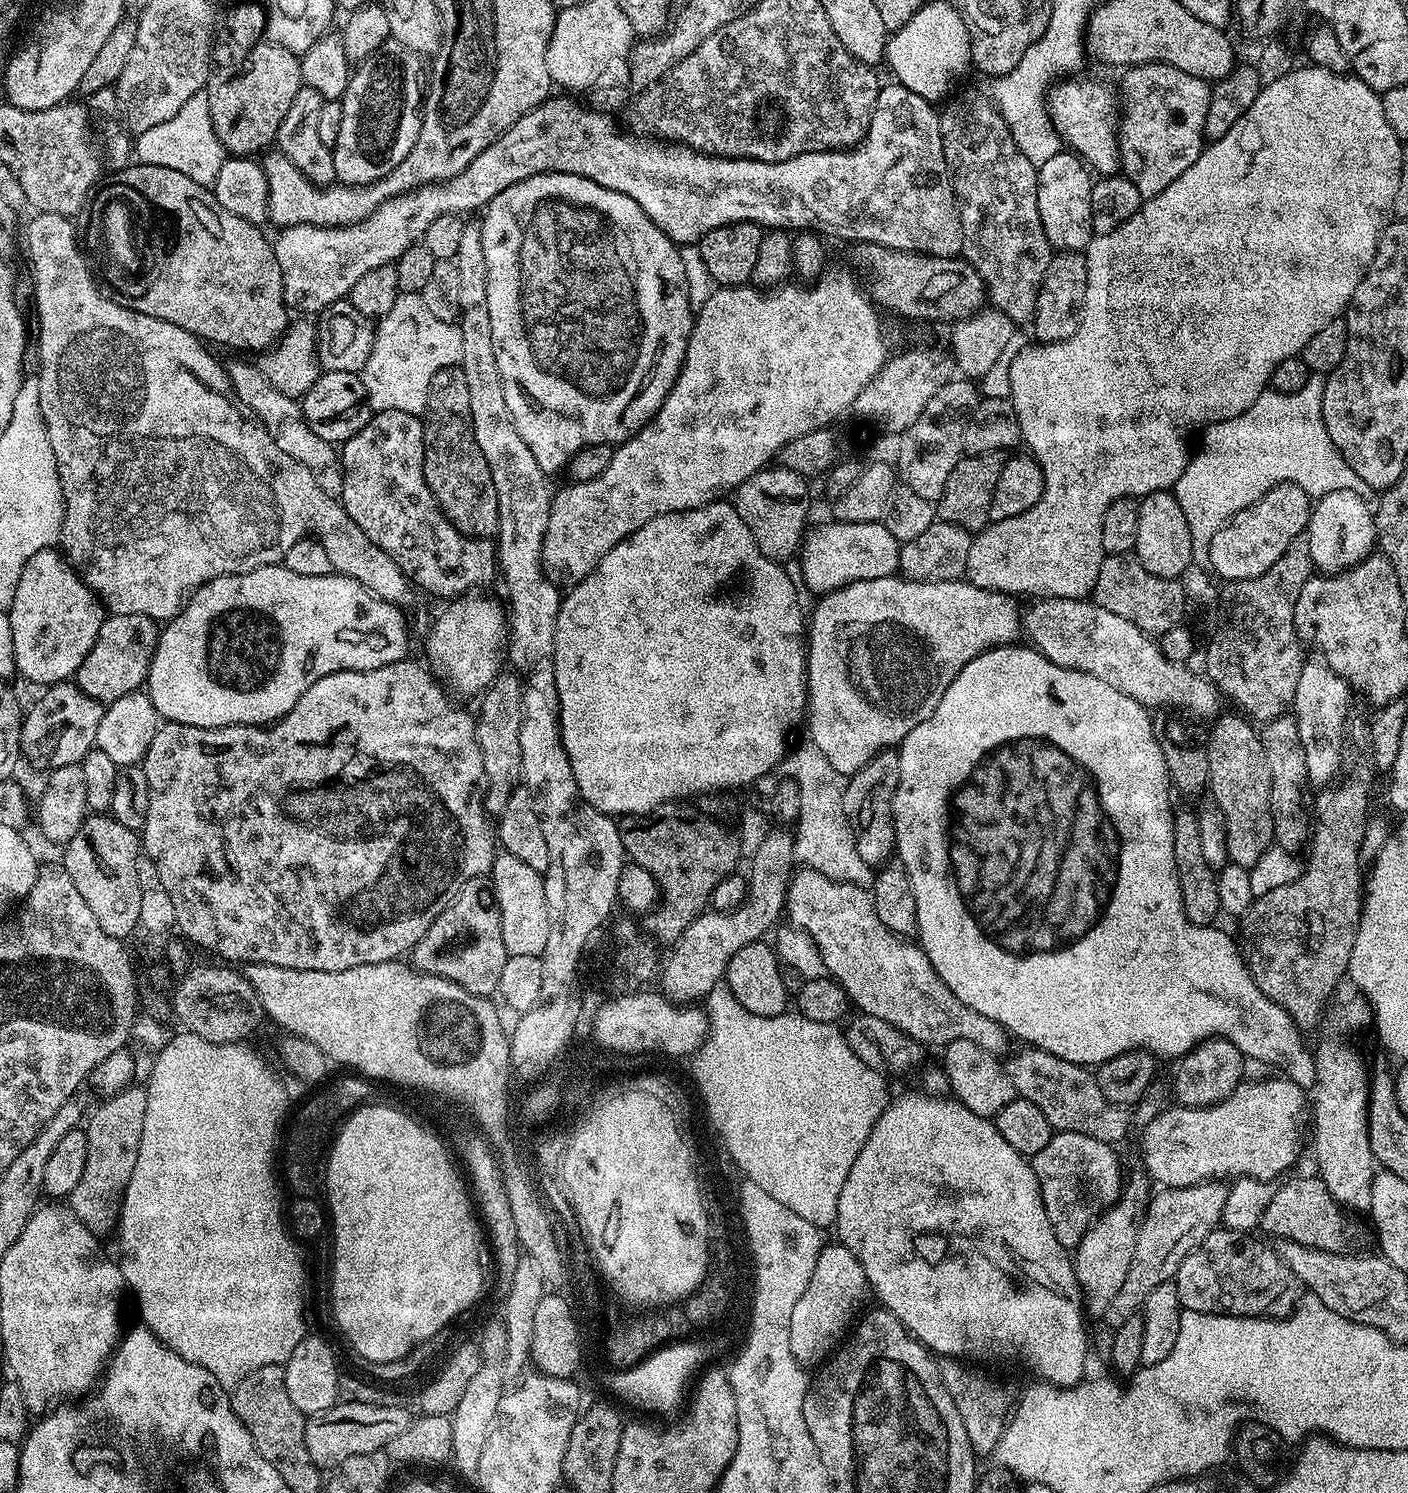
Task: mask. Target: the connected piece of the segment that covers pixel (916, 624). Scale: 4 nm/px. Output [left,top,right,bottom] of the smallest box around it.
[806,575,1022,778]

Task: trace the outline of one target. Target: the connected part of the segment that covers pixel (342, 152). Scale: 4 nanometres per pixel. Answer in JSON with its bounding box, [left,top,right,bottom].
[331,38,422,183]

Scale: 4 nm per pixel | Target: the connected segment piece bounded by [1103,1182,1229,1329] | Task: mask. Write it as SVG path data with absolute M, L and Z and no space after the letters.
M1205 1182L1189 1188L1164 1188L1153 1195L1146 1205L1136 1234L1134 1258L1130 1258L1130 1270L1126 1270L1126 1278L1122 1287L1114 1293L1110 1306L1105 1310L1103 1319L1112 1323L1113 1329L1121 1328L1131 1316L1143 1309L1150 1290L1162 1286L1162 1282L1175 1277L1178 1266L1186 1258L1186 1254L1194 1251L1220 1224L1222 1206L1226 1206L1229 1185L1224 1182Z

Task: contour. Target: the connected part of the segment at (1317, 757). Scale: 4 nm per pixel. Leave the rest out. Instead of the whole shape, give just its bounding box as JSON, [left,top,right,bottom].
[1290,658,1350,786]

